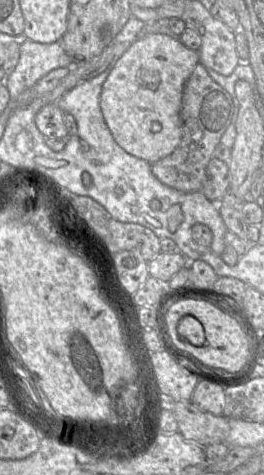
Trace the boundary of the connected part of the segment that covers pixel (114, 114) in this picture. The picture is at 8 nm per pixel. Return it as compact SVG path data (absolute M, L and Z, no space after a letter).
M164 33L139 37L121 55L103 83L100 108L117 144L130 155L152 164L170 155L182 138L181 104L185 84L196 65L199 53L186 47L178 38Z

